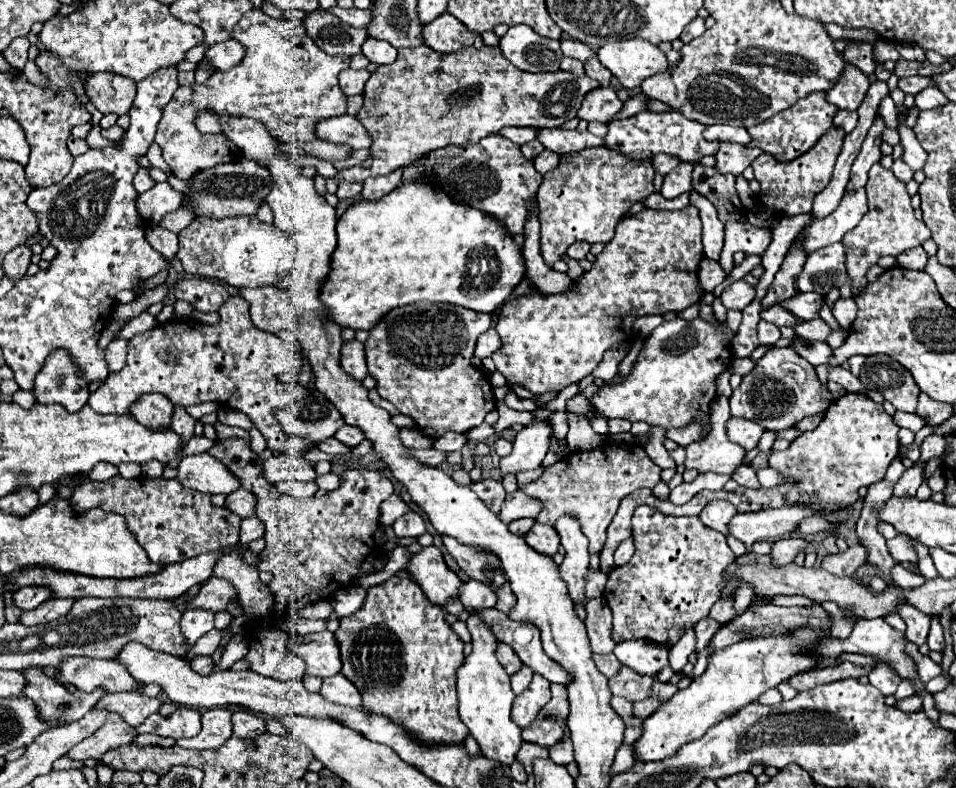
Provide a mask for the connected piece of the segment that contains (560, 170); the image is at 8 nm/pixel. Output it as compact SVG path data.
M607 147L583 149L579 153L561 155L559 165L543 175L537 191L541 221L541 255L551 267L571 243L609 243L615 225L627 215L633 203L647 199L653 189L655 169L651 161L633 163L625 155L613 155Z

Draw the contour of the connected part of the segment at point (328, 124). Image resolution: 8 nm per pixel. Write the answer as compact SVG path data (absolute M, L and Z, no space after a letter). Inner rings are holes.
M351 115L321 119L317 123L315 135L321 141L327 141L327 143L333 143L333 145L345 145L345 147L351 147L351 149L367 149L371 145L367 131Z

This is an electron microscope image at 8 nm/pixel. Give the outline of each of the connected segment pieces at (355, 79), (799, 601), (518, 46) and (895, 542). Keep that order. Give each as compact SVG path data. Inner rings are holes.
M345 69L339 75L339 85L345 95L359 95L359 93L363 93L363 87L365 87L369 75L371 73L367 69L359 69L359 71Z
M795 595L795 597L773 597L773 603L775 605L813 605L815 601L801 597L801 595Z
M513 25L499 43L503 55L521 71L555 73L559 71L559 57L563 57L559 41L537 35L529 25Z
M897 535L895 539L889 541L889 553L891 553L899 563L903 563L903 561L915 563L915 559L917 559L917 555L913 553L913 549L909 547L907 537L903 537L903 535Z

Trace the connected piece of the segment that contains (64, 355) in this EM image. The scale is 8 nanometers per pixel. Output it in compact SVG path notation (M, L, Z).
M55 349L35 377L33 395L37 403L61 403L69 411L79 411L91 393L89 381L77 371L69 351Z

